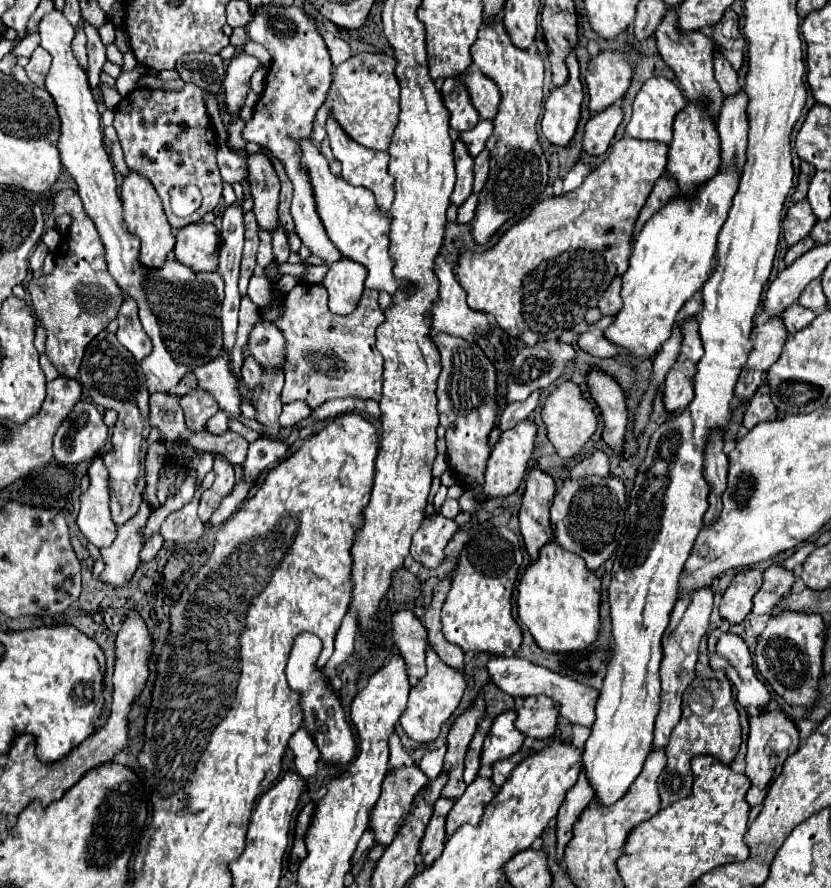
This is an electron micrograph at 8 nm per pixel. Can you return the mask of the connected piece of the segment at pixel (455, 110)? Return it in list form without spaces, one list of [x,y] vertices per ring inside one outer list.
[[[446,78],[442,86],[442,98],[444,106],[450,110],[450,126],[458,132],[470,130],[480,120],[478,112],[474,112],[474,106],[470,104],[470,94],[466,92],[466,84],[462,84],[460,78]]]

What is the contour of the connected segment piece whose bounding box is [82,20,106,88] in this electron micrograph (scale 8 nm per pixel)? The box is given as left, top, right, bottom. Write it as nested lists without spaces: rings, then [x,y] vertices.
[[[84,22],[84,32],[86,32],[86,50],[88,50],[88,82],[92,88],[98,86],[98,78],[102,72],[102,66],[106,62],[106,48],[102,44],[102,38],[98,34],[98,28],[92,26],[90,22]]]

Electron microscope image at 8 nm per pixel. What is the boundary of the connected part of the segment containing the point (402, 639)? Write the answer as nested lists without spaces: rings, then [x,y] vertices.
[[[412,610],[396,612],[392,618],[392,642],[398,646],[398,652],[402,654],[408,676],[410,678],[422,678],[426,676],[426,628],[416,618]]]

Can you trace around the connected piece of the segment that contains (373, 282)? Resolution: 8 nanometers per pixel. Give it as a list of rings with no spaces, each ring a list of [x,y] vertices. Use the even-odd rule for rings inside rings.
[[[302,140],[302,166],[308,168],[312,178],[312,188],[316,196],[316,210],[320,214],[320,220],[326,228],[328,238],[332,244],[340,250],[342,256],[360,262],[368,270],[366,288],[374,290],[386,290],[388,294],[394,294],[398,288],[406,288],[406,282],[400,282],[392,274],[394,262],[388,254],[388,230],[390,230],[390,214],[380,212],[374,202],[374,194],[366,188],[356,188],[344,182],[342,178],[334,176],[328,168],[328,160],[320,154],[320,150],[312,144],[312,140]]]

